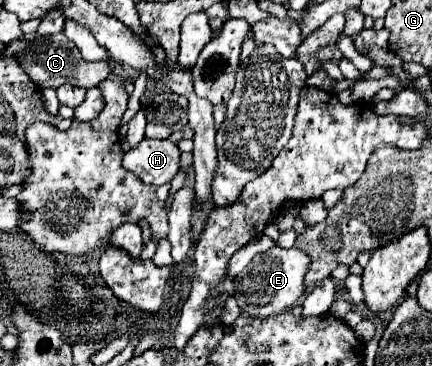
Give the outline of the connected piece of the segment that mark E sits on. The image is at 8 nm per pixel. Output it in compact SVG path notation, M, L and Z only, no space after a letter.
M274 246L262 254L256 254L252 262L234 278L236 282L236 300L242 310L242 314L252 318L268 318L274 314L280 314L284 310L292 310L300 300L300 296L306 292L304 276L308 272L310 258L298 250L298 248L280 248Z

